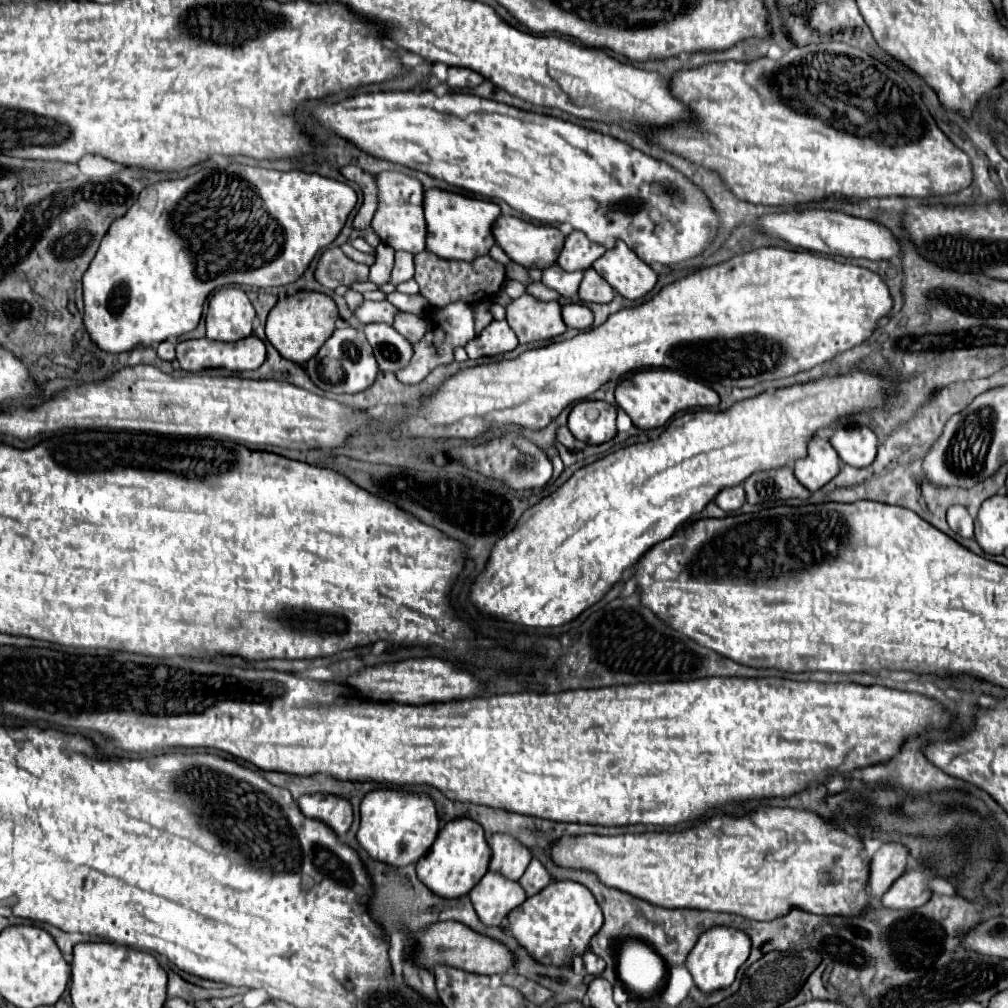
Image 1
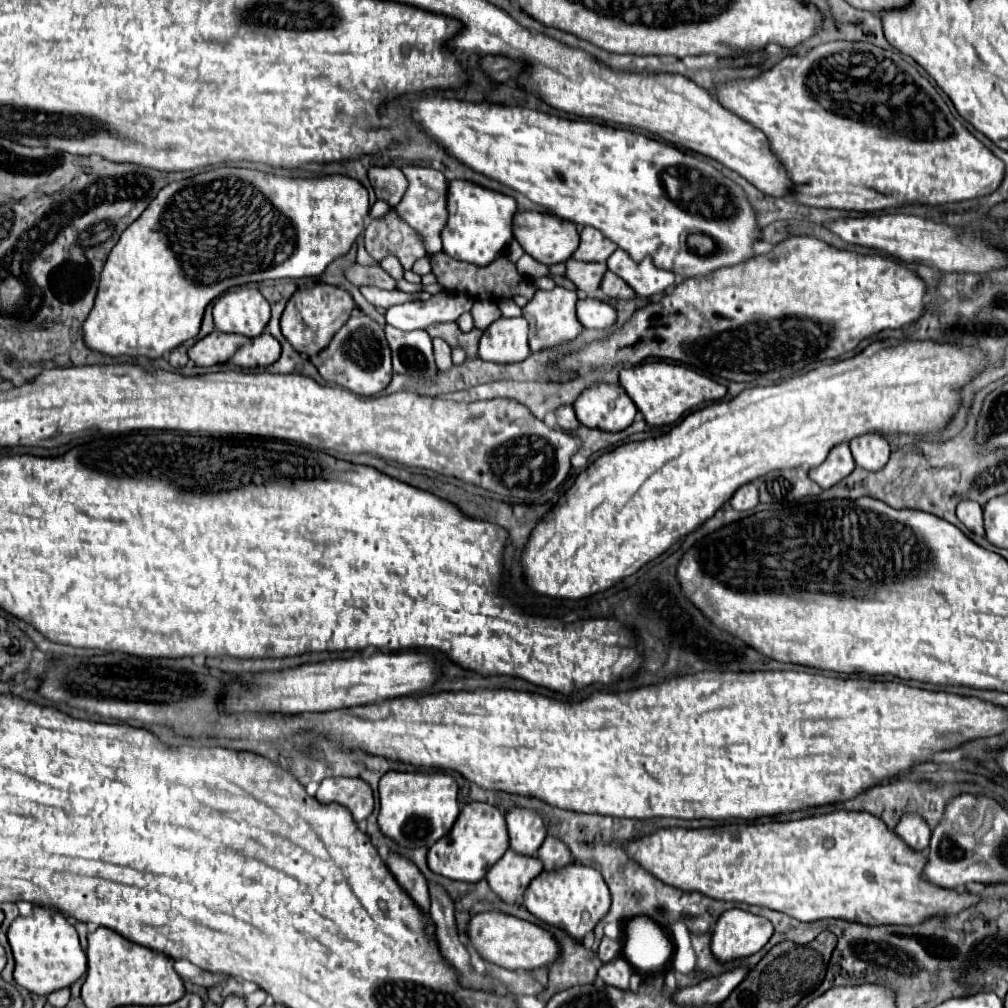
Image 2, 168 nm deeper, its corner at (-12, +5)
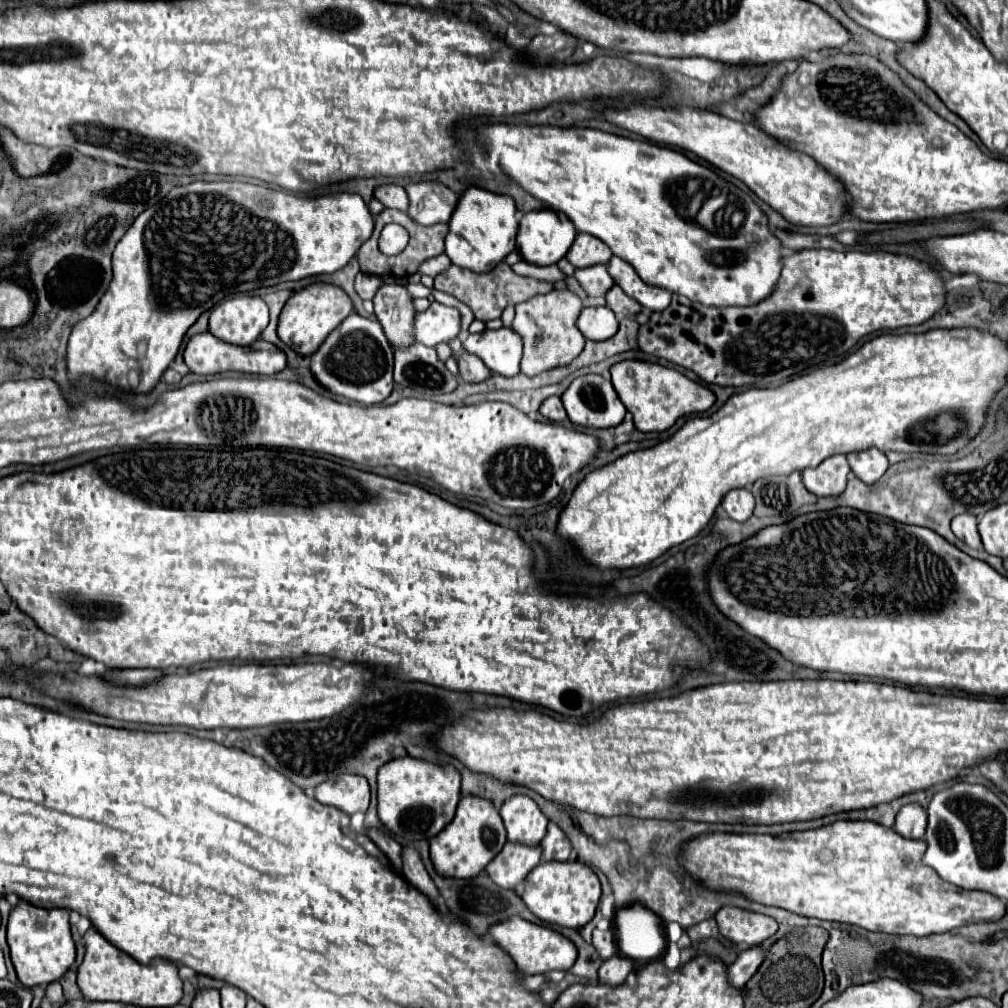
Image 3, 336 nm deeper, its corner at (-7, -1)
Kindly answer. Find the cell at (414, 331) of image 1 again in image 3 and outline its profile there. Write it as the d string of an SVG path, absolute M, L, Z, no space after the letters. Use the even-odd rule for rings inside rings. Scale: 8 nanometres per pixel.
M459 339L451 341L449 345L453 349L453 355L459 359L459 375L465 383L481 383L493 375L481 359L463 349L463 343Z

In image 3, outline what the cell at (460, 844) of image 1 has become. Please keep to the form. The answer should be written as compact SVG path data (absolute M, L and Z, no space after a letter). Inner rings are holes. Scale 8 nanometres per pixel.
M467 795L459 801L453 821L445 825L445 829L437 833L437 837L433 837L431 861L439 875L469 879L485 869L485 865L503 849L505 841L507 841L507 833L495 805L489 799Z

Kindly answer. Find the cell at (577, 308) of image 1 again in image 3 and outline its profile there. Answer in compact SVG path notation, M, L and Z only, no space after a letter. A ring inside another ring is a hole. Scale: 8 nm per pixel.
M587 307L581 311L577 327L591 341L605 341L617 333L619 321L609 307Z

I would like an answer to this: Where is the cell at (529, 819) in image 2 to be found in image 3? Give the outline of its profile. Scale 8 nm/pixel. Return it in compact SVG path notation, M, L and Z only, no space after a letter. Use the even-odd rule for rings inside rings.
M511 795L503 803L499 813L503 817L509 841L535 845L547 833L547 823L549 823L547 817L541 813L537 803L527 795Z

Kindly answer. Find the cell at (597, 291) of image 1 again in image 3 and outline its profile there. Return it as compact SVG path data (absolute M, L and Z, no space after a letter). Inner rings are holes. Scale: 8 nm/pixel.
M613 285L613 289L605 295L607 297L607 307L617 315L617 317L635 317L641 311L641 305L627 297L619 285Z

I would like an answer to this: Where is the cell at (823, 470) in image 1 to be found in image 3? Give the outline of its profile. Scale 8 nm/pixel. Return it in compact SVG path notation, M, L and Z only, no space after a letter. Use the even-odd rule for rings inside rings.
M845 455L825 459L817 469L805 469L803 483L817 497L837 497L845 491L849 463Z

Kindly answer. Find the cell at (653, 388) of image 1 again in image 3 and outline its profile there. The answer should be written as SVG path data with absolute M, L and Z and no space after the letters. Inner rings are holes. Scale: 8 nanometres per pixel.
M619 361L611 367L611 381L639 431L665 431L673 427L679 417L703 413L715 403L715 395L707 387L657 363Z

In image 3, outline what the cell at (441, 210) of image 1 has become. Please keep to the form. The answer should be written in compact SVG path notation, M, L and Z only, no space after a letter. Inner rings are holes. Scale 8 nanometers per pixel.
M469 187L461 193L457 209L451 215L449 233L445 237L445 255L457 267L465 267L473 273L485 273L515 249L515 233L517 209L513 197L497 195L481 187Z

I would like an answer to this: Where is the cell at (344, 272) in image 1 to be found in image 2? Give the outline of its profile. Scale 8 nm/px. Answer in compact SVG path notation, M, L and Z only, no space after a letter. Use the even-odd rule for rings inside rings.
M352 263L344 271L344 275L356 287L374 285L374 287L380 287L380 289L396 289L396 281L380 265L360 265L360 263Z

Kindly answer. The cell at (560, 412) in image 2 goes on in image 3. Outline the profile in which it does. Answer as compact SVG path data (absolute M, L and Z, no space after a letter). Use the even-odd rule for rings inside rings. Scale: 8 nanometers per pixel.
M549 397L547 401L543 401L541 407L539 407L539 413L541 413L543 417L547 417L549 421L555 421L555 423L567 419L567 413L565 413L563 403L561 403L559 397Z

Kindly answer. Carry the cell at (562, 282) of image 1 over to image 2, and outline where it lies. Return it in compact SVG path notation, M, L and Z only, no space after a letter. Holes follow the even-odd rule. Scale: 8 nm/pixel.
M572 257L566 261L566 277L576 285L576 289L586 293L598 289L606 269L606 263L584 263Z

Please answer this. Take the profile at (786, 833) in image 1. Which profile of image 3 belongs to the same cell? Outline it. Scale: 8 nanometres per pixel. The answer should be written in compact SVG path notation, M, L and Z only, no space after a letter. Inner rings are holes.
M835 821L831 825L819 827L819 829L811 829L811 831L795 831L795 833L781 833L781 835L735 835L735 833L711 833L711 835L701 835L693 841L689 841L687 845L683 845L683 853L679 855L681 865L691 873L691 877L695 881L701 881L705 887L709 889L723 889L723 891L735 891L741 893L745 897L749 897L751 901L759 901L765 905L775 905L775 907L783 907L791 913L803 915L803 917L817 917L817 919L825 919L825 921L839 921L839 923L851 923L851 925L859 925L863 929L869 931L883 931L883 933L895 933L895 935L917 935L917 937L925 937L931 933L945 933L951 931L955 927L967 925L967 923L977 923L977 921L999 921L1005 915L1005 901L1001 901L999 897L993 897L991 893L985 891L963 891L963 889L953 889L953 885L941 881L941 877L937 877L937 873L933 869L929 869L921 859L923 853L927 849L927 841L925 839L905 839L899 833L895 833L895 829L883 827L879 823L873 821ZM827 847L833 851L833 861L829 863L821 863L819 861L819 853L821 849Z

